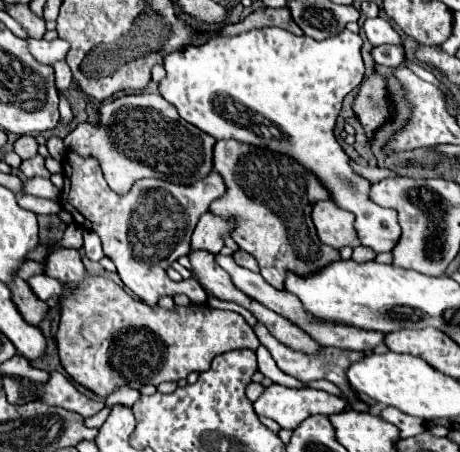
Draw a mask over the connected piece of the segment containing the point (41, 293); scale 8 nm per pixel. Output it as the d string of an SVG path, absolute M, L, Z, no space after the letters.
M40 274L40 276L32 276L26 280L26 284L30 286L32 294L38 298L38 300L48 300L52 294L60 296L62 292L62 284L58 280L52 280L50 276L46 274Z

